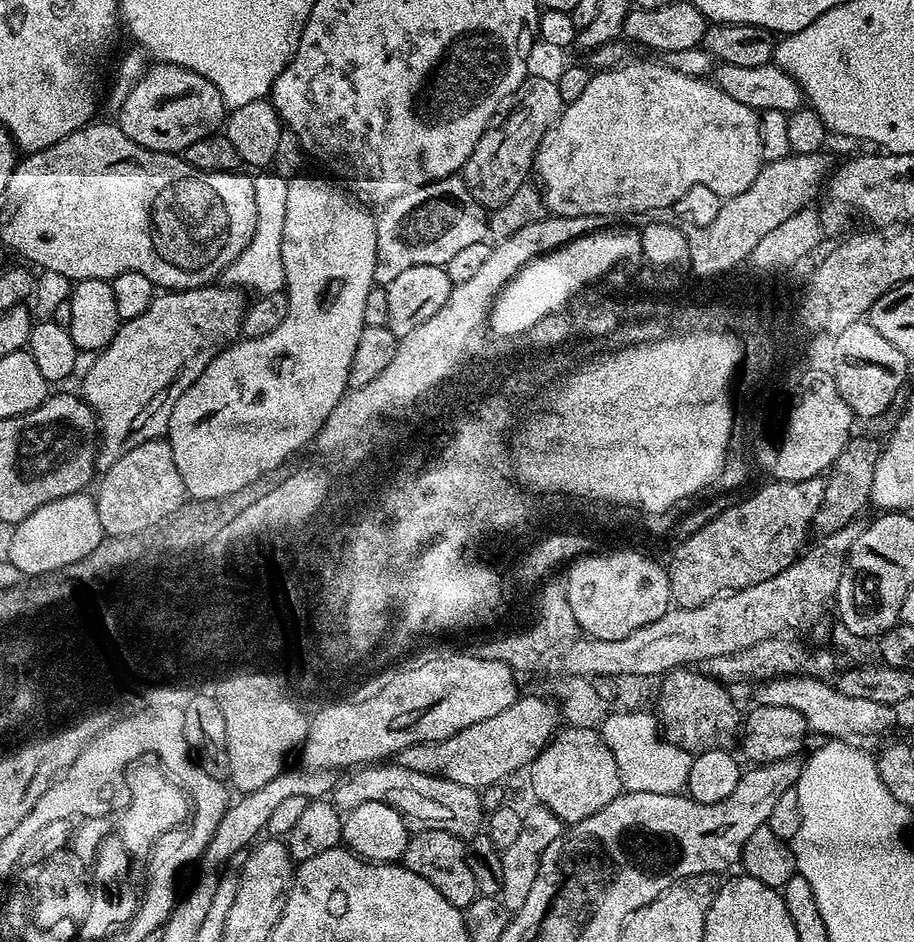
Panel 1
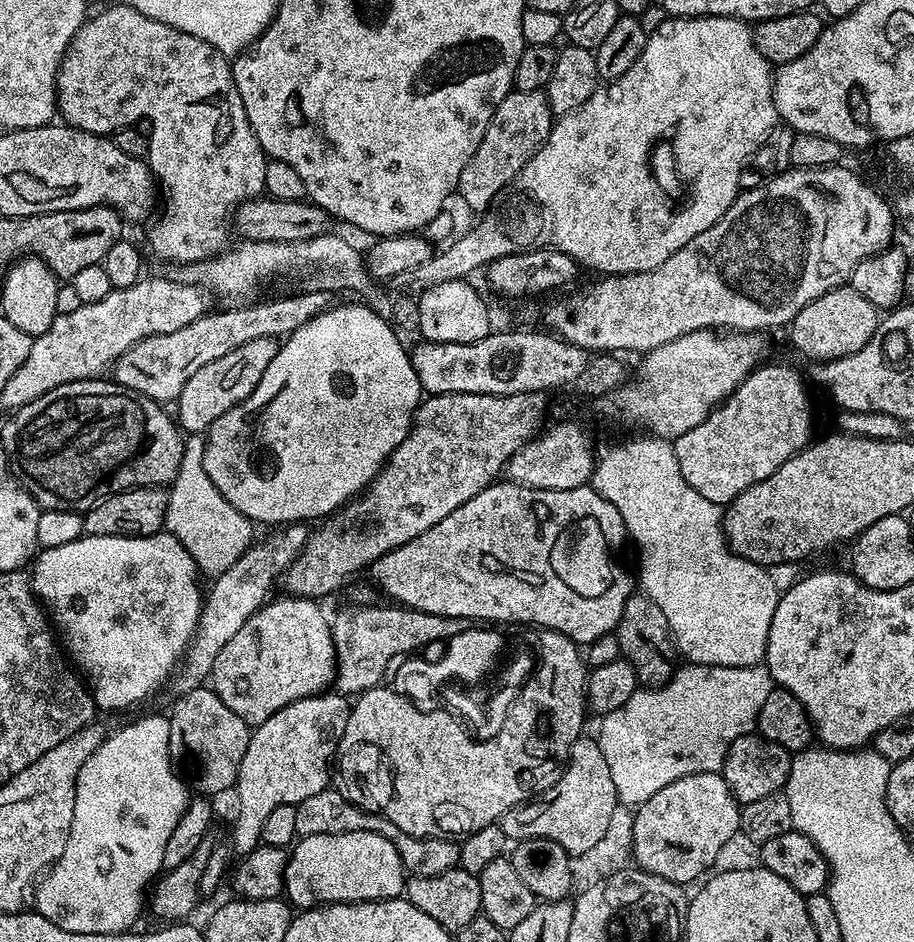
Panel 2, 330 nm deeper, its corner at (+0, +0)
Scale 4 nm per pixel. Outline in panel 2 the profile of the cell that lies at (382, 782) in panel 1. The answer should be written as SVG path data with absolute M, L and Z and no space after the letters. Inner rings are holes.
M335 786L324 788L318 794L304 796L296 804L296 809L298 810L297 837L314 834L346 834L354 830L366 830L370 834L382 834L386 842L394 842L394 850L398 850L402 858L405 873L414 876L433 876L459 865L460 846L455 839L406 834L406 830L398 830L398 826L394 826L390 818L381 816L379 812L365 812L357 804L349 802Z

